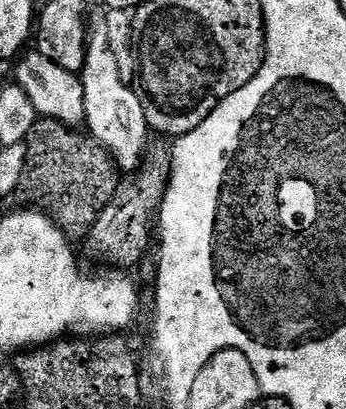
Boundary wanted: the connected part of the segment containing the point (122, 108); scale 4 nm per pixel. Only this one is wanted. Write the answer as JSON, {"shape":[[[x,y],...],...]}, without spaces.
{"shape":[[[105,21],[90,23],[85,49],[85,67],[79,75],[83,86],[85,103],[84,127],[88,135],[109,153],[112,163],[122,173],[136,173],[146,153],[145,139],[151,136],[151,129],[145,111],[141,105],[140,95],[125,85],[121,77],[121,64],[116,54],[109,48],[109,28]]]}

